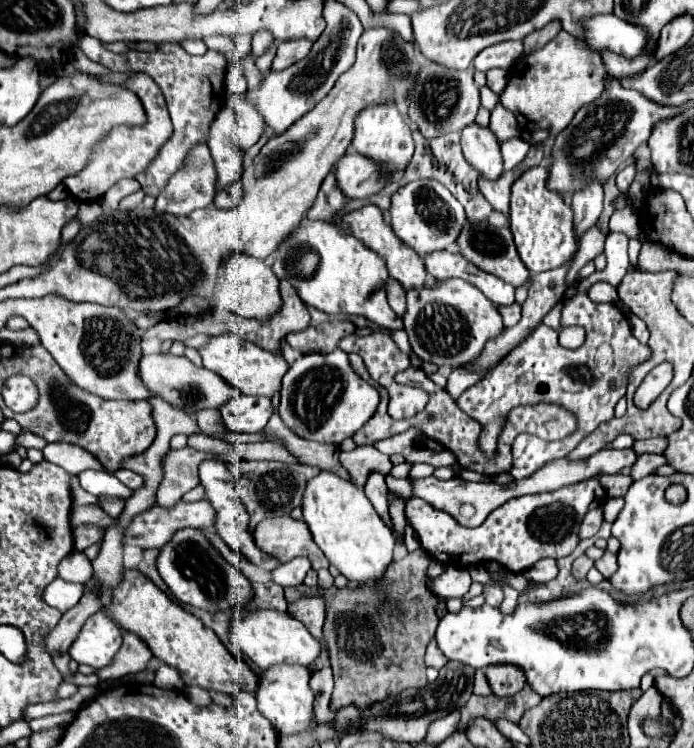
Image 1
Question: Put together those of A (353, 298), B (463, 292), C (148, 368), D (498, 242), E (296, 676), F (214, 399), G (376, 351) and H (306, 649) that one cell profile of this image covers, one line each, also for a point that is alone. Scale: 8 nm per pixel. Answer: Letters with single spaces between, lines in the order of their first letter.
A
B
C F
D
E
G
H

